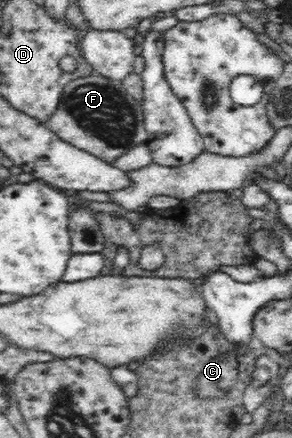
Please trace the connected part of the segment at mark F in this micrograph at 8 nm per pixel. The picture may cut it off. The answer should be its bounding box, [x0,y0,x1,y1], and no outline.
[45,73,147,163]

